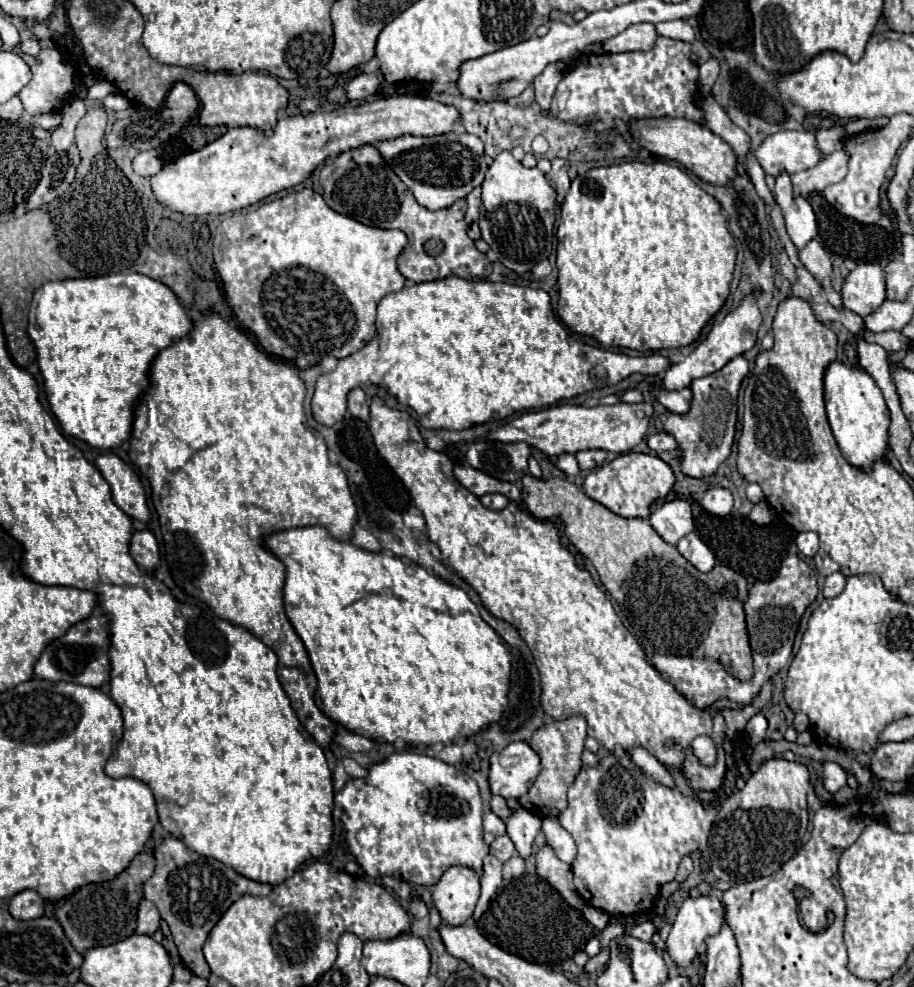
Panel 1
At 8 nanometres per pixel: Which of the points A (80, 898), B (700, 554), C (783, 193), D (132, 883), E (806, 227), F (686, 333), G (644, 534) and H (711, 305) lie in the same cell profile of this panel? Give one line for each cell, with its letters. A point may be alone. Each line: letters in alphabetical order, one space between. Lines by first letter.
A D
B
C E
F H
G

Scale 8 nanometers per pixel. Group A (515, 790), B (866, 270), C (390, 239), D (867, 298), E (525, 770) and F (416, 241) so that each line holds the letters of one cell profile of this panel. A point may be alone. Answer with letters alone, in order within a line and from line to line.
A E
B D
C
F

